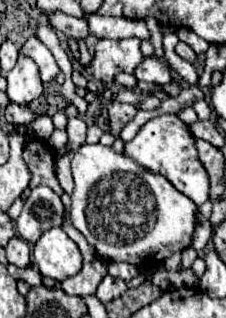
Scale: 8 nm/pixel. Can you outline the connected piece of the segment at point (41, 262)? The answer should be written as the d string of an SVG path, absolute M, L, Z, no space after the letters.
M52 227L34 245L34 263L44 277L64 281L82 269L82 255L62 227Z

